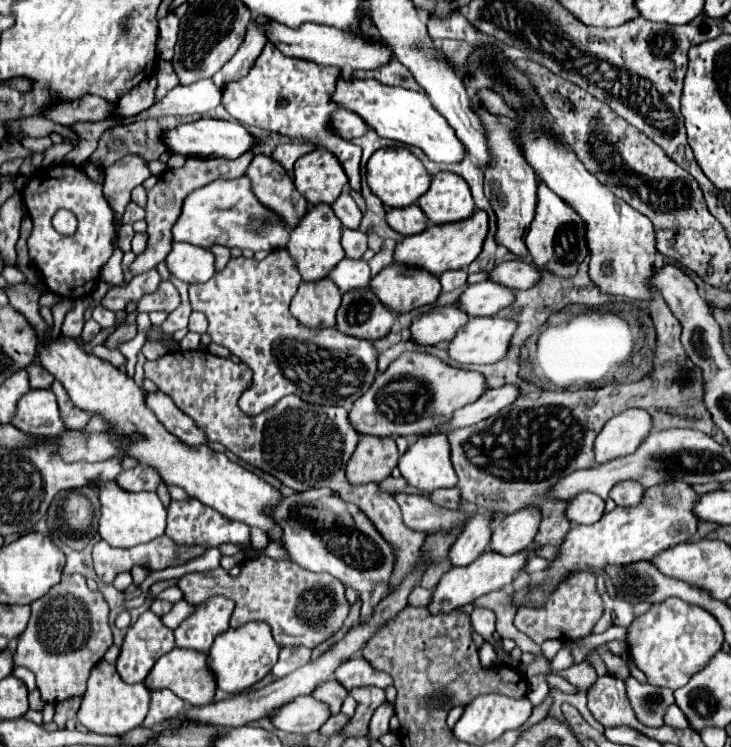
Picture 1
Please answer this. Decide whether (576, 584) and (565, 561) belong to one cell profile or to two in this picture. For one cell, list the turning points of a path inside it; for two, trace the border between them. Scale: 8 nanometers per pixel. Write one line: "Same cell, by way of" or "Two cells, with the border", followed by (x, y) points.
Two cells, with the border (517, 609), (523, 607), (543, 607), (550, 599), (552, 592), (564, 580), (567, 580), (572, 574), (579, 571), (589, 571)

